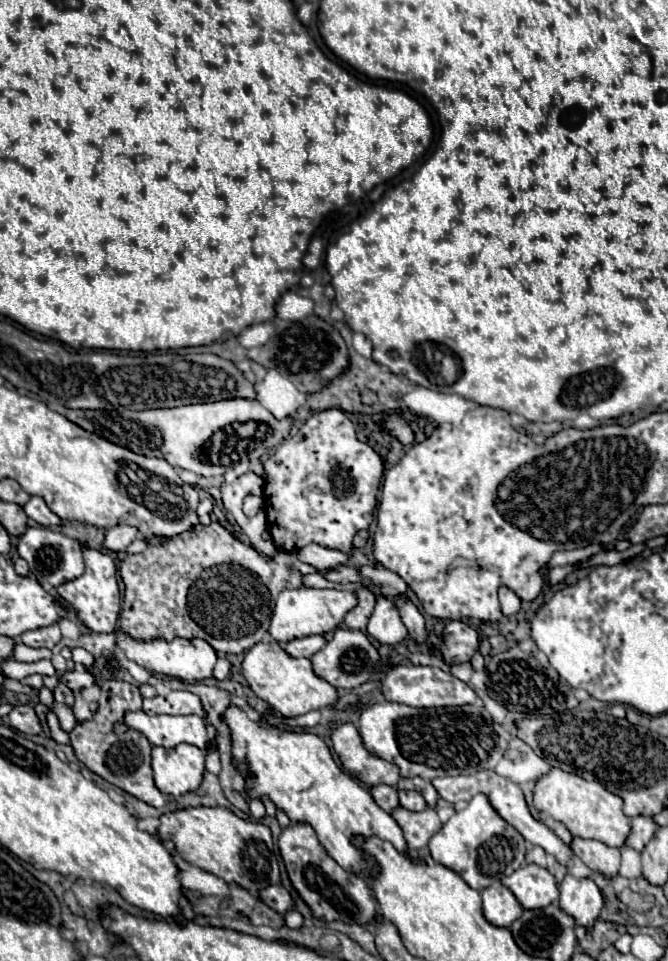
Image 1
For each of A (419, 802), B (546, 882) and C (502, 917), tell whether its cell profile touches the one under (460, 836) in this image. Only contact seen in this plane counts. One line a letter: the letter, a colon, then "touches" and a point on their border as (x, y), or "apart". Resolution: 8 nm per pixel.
A: apart
B: touches (511, 873)
C: touches (490, 885)

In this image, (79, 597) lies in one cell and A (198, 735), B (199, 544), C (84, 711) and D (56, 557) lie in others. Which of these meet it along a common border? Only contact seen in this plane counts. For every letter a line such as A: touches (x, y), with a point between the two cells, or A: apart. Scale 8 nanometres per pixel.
A: apart
B: touches (119, 613)
C: apart
D: touches (79, 575)

